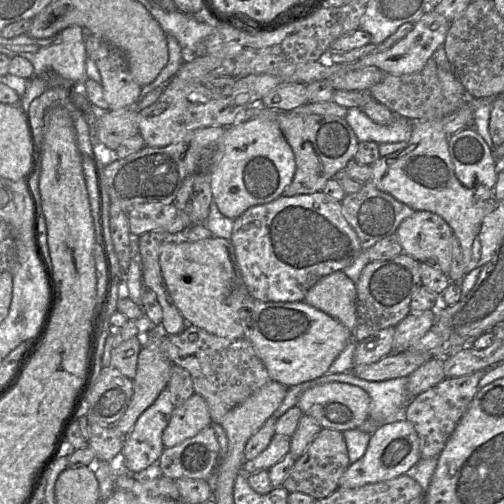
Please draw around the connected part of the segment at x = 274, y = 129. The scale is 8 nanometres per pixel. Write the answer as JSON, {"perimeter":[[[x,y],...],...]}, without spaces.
{"perimeter":[[[254,118],[225,127],[223,154],[211,172],[212,197],[222,215],[236,220],[252,206],[277,199],[296,172],[295,156],[277,122]]]}

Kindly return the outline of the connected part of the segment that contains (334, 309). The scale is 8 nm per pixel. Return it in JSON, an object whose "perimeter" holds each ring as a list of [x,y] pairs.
{"perimeter":[[[344,271],[322,277],[308,290],[304,302],[336,319],[351,332],[354,331],[357,288]]]}

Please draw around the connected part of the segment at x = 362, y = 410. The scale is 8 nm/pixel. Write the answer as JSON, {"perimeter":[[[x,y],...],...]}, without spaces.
{"perimeter":[[[332,382],[306,390],[299,398],[297,407],[304,415],[313,417],[322,428],[338,431],[358,429],[370,416],[369,395],[360,387],[347,383]]]}

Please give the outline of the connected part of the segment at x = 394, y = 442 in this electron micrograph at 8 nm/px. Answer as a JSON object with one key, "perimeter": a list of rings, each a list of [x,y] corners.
{"perimeter":[[[406,419],[385,424],[371,434],[365,454],[345,470],[338,488],[358,488],[405,474],[419,460],[419,439],[414,426]]]}

